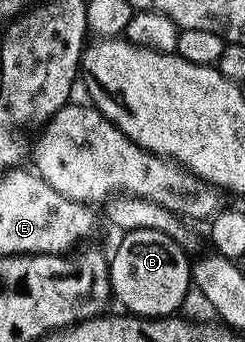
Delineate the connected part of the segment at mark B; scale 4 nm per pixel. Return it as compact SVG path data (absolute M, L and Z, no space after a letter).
M131 231L109 257L109 287L122 310L139 317L171 317L191 293L191 257L163 231Z

